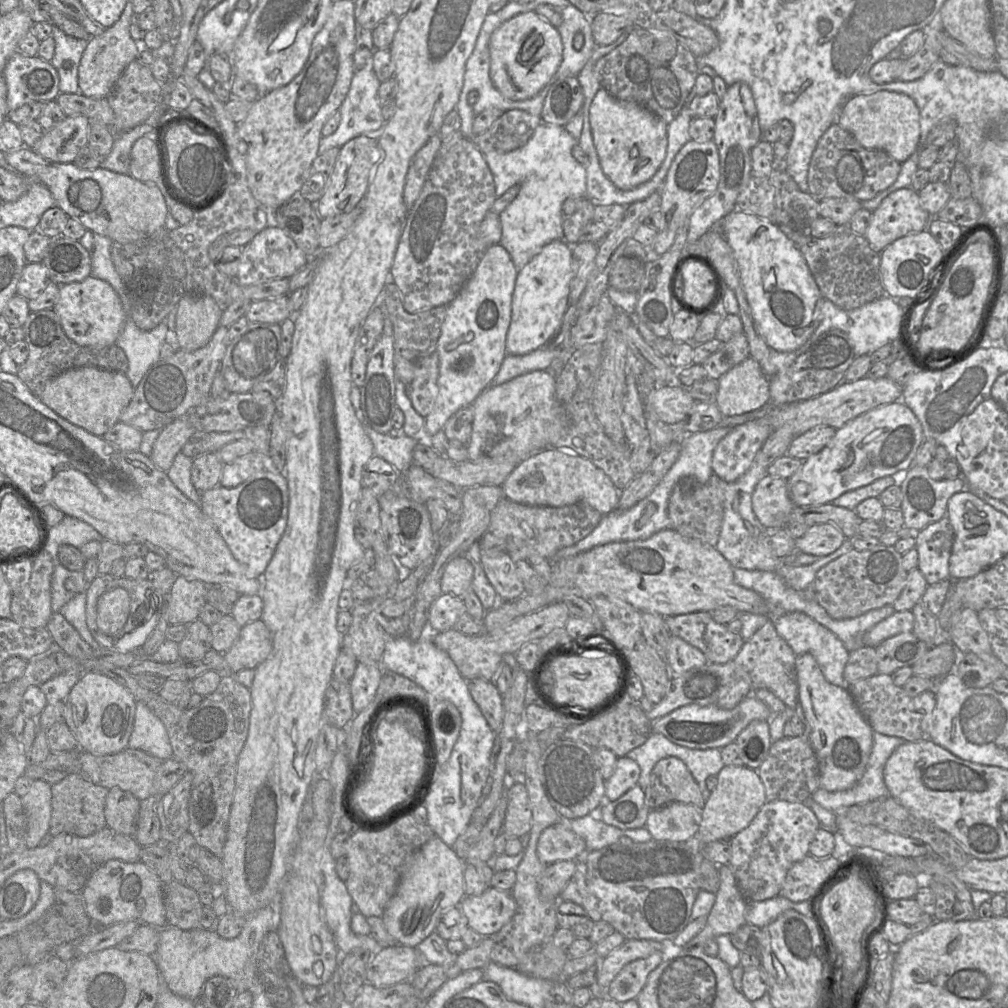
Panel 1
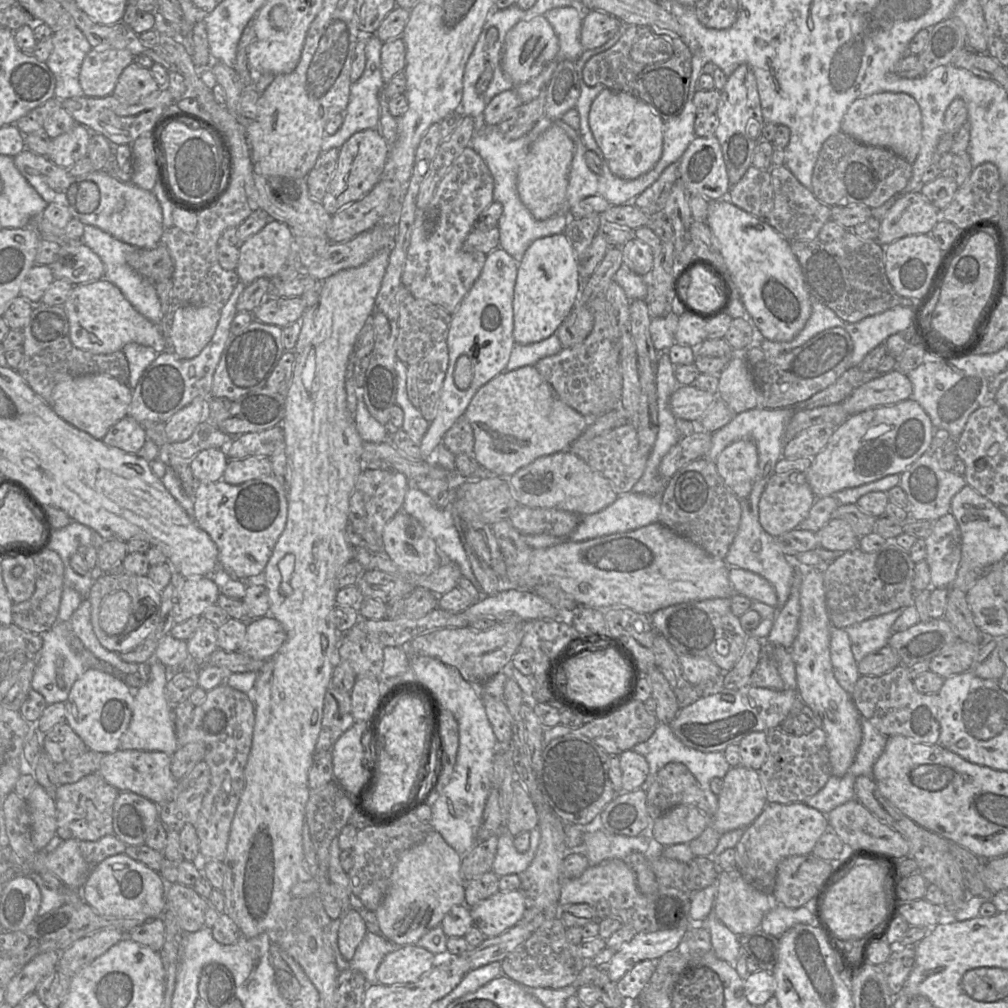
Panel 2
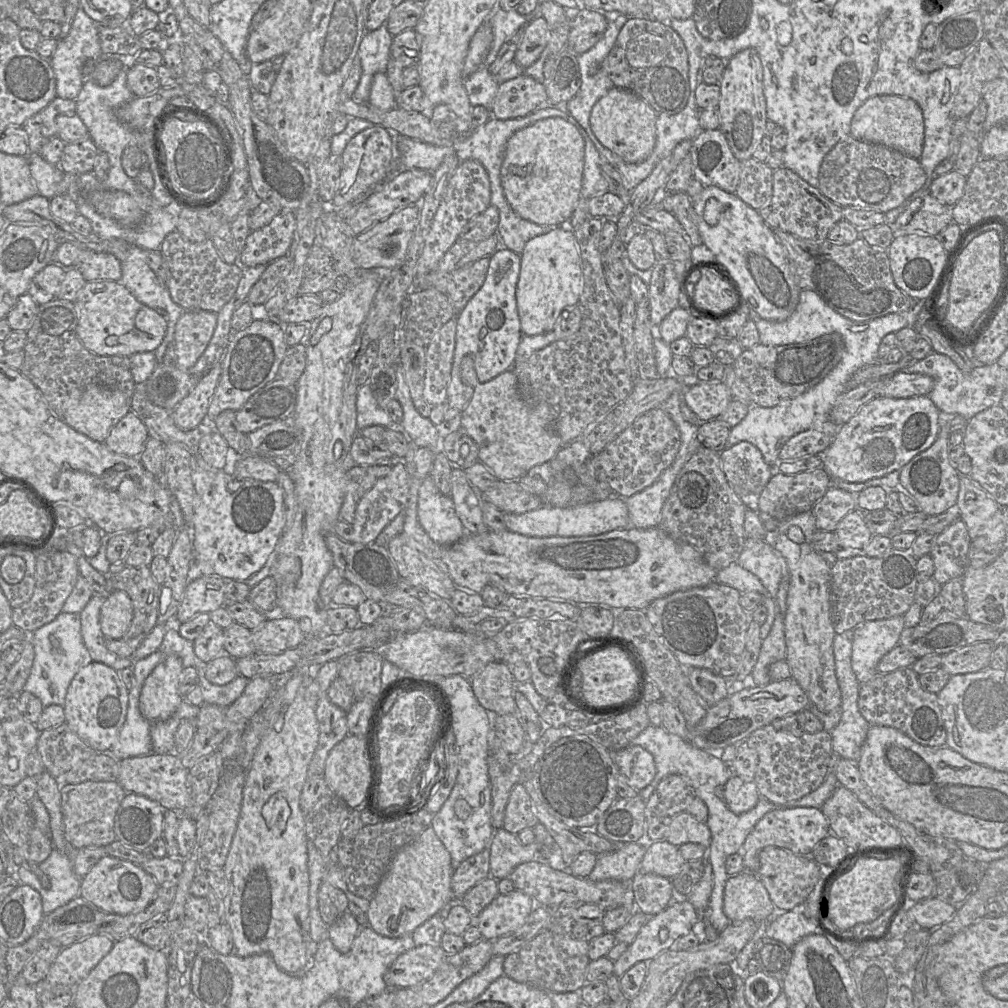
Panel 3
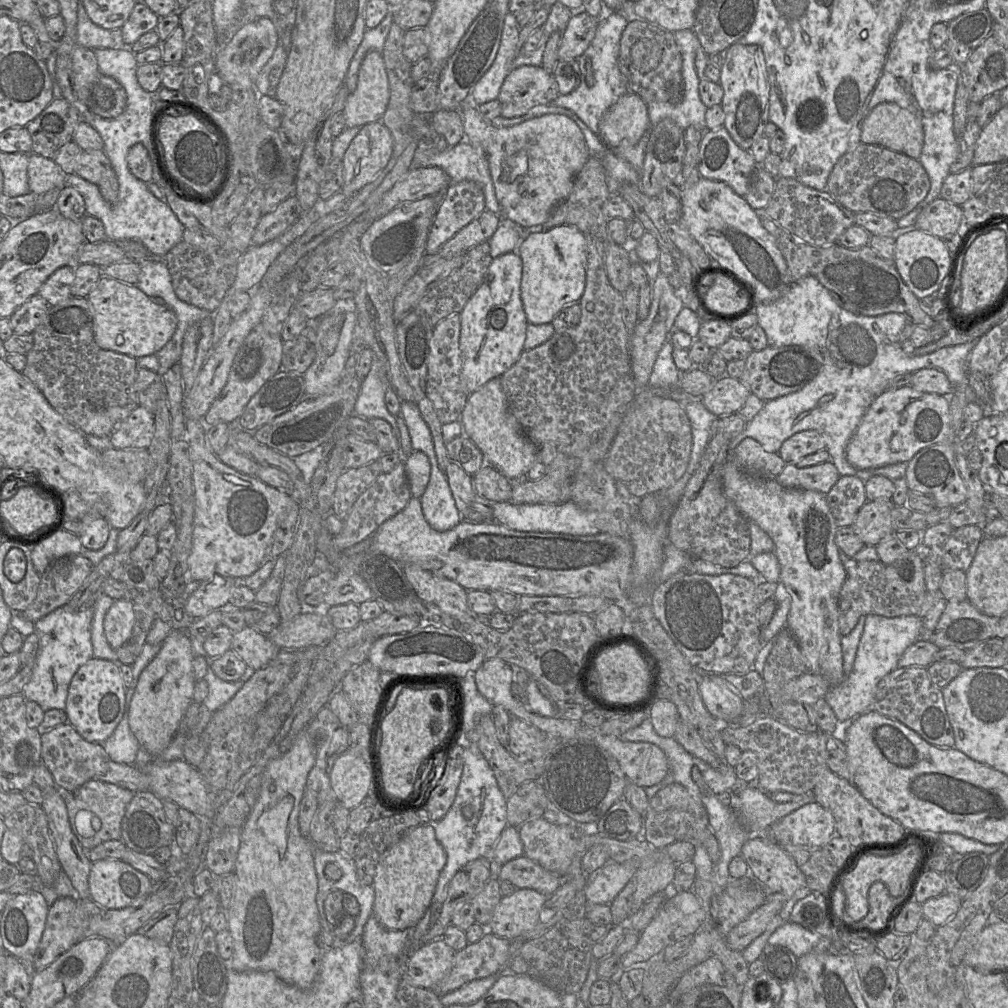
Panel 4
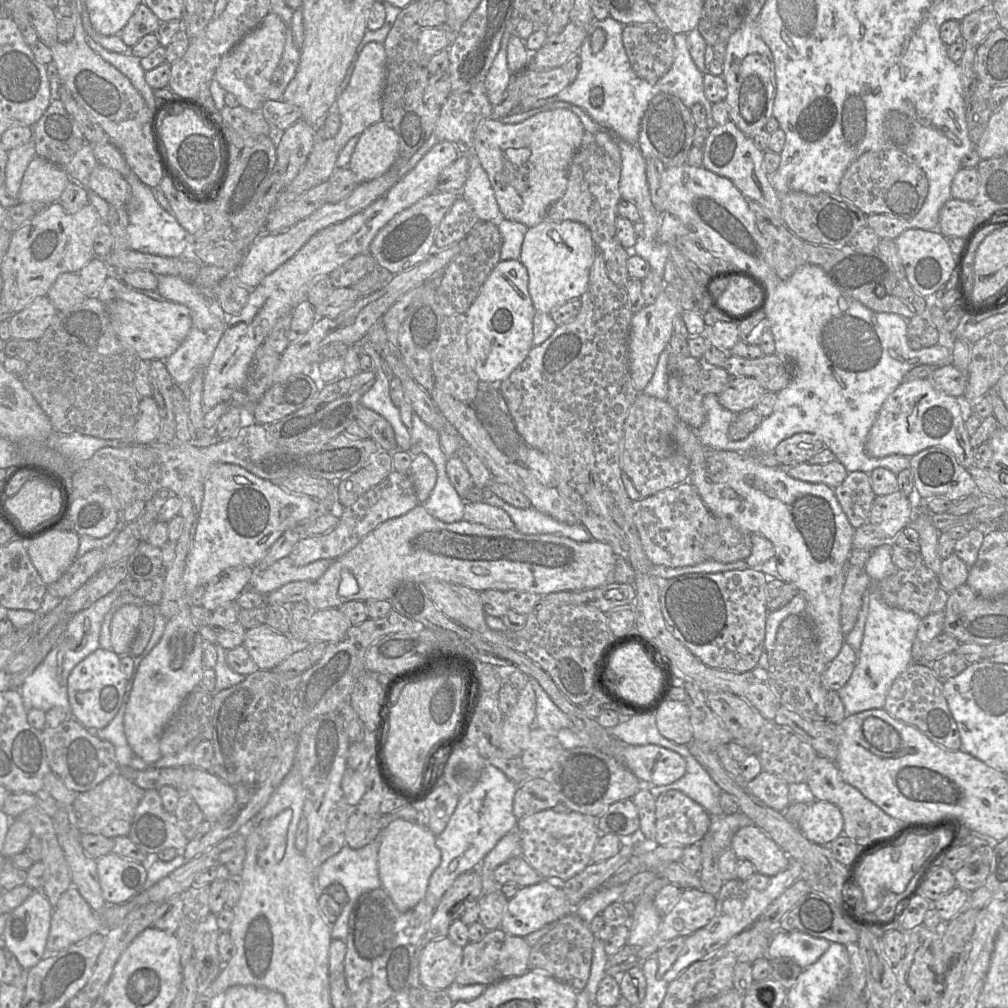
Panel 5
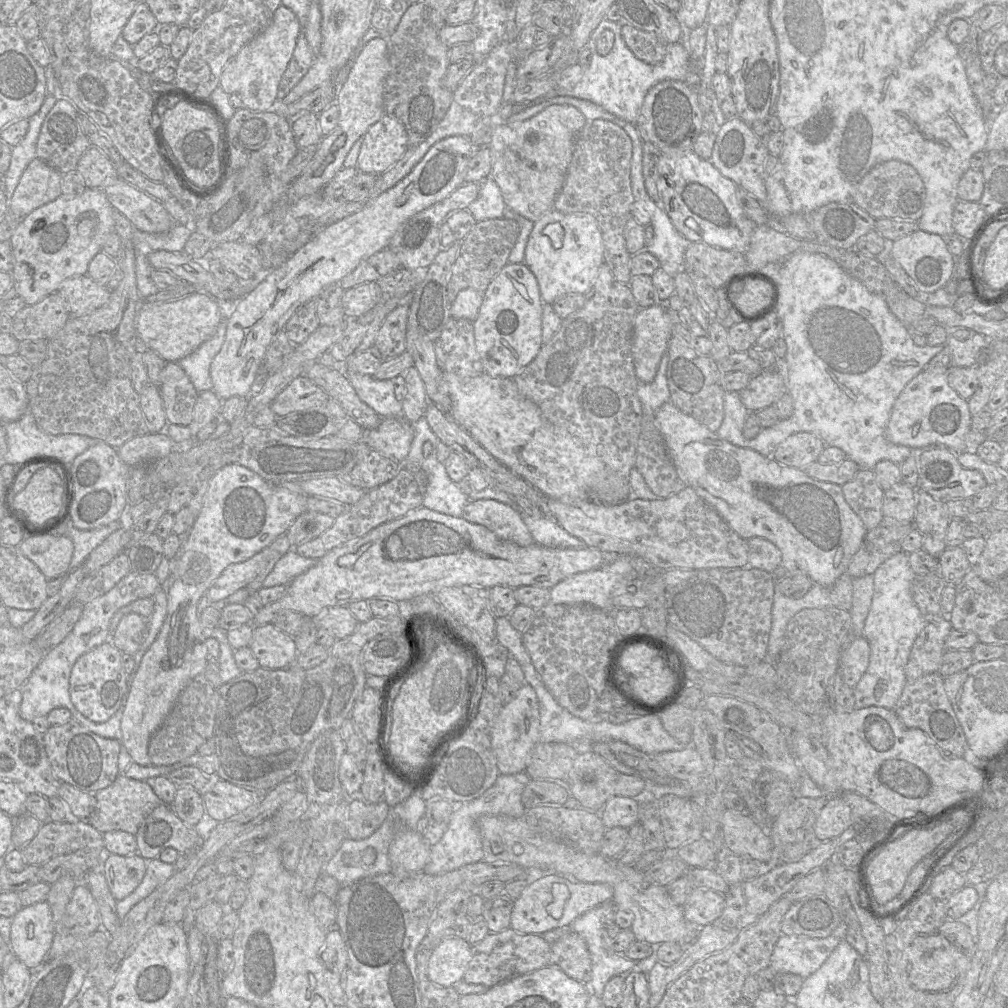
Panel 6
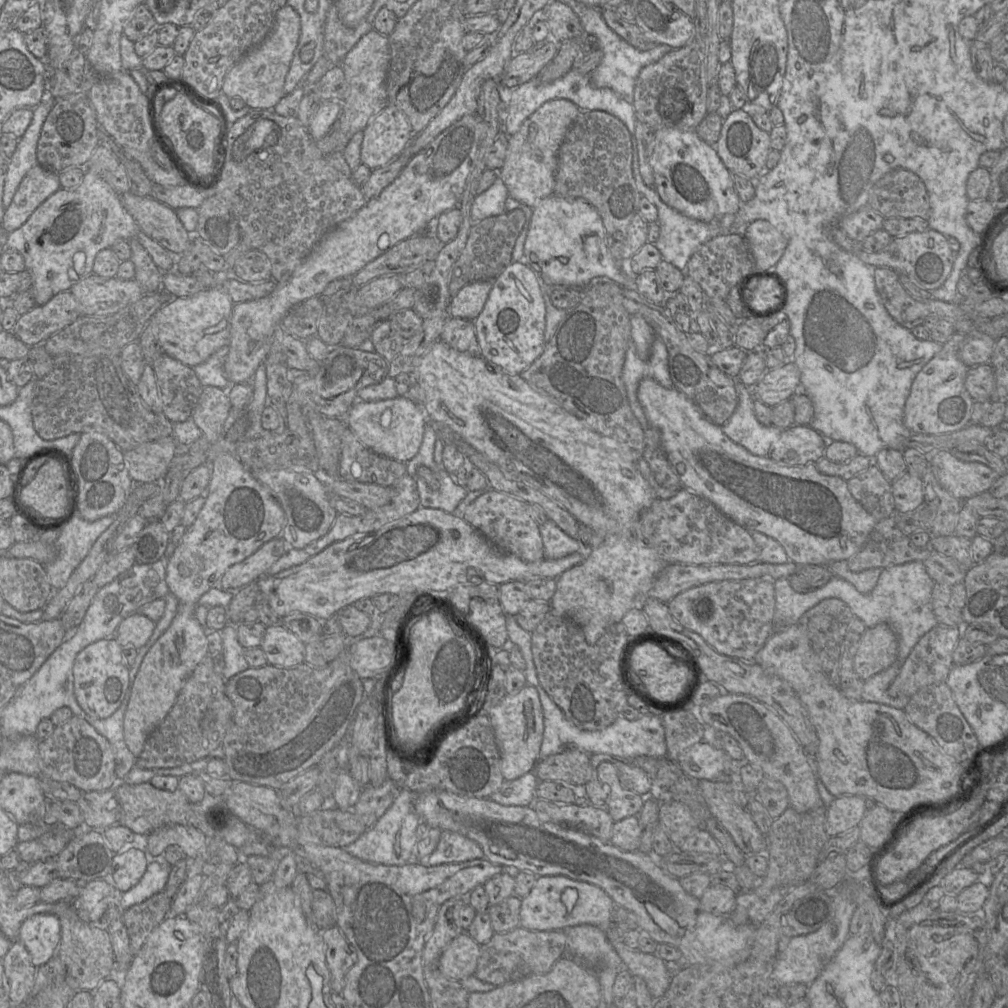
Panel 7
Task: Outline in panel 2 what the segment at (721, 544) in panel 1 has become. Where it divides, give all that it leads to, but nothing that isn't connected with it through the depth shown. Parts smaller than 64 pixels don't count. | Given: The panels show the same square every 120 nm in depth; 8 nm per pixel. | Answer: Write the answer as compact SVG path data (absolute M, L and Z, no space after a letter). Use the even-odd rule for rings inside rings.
M758 472L749 496L741 500L741 519L737 534L725 557L725 562L730 567L737 567L751 571L765 578L775 589L777 605L775 607L775 619L786 603L793 583L795 567L787 560L777 545L776 538L768 534L759 522L759 500L765 489L759 492Z

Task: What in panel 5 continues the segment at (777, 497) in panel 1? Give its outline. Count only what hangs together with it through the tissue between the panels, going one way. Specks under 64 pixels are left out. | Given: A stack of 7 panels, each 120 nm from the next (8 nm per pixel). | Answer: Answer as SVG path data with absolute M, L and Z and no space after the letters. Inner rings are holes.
M838 460L825 464L801 463L786 468L794 479L813 484L825 484L833 489L838 487L848 475L848 471Z

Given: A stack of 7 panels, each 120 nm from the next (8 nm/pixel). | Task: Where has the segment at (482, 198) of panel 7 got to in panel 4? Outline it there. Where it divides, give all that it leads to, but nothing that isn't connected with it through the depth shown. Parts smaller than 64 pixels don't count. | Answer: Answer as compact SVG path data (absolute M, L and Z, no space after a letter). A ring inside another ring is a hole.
M466 139L441 152L429 145L419 145L414 154L413 167L429 166L441 168L449 176L451 183L458 183L464 180L478 183L485 195L486 210L496 215L501 215L501 206L495 195L489 162L484 150L480 146L474 146Z

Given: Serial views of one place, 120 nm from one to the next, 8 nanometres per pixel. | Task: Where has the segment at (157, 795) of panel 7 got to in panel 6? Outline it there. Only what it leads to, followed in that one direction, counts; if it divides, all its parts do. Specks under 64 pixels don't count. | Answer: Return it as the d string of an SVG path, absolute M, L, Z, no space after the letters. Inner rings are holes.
M119 774L108 787L95 793L96 807L88 822L99 832L122 830L135 835L144 819L160 804L164 804L145 780L131 779Z

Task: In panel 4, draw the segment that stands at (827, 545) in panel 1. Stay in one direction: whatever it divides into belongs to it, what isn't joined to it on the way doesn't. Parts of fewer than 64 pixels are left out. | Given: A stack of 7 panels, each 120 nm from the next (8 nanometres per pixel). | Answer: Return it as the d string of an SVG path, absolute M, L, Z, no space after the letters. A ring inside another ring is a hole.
M892 500L867 501L858 511L850 526L866 546L876 546L883 538L895 534L891 510L896 507Z

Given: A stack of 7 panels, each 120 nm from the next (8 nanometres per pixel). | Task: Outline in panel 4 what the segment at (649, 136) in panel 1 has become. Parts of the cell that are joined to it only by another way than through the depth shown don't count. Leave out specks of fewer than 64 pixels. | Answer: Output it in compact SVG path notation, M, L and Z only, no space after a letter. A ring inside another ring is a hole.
M627 92L612 105L603 115L599 123L599 132L607 146L632 147L636 145L643 135L648 134L650 121L647 104L633 92Z

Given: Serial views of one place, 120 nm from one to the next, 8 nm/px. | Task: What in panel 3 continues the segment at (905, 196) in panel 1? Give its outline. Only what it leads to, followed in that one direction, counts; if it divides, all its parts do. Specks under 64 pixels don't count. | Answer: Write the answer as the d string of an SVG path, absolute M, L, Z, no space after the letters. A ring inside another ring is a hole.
M929 194L911 201L889 226L895 237L909 234L937 236L951 223L954 223L951 207Z

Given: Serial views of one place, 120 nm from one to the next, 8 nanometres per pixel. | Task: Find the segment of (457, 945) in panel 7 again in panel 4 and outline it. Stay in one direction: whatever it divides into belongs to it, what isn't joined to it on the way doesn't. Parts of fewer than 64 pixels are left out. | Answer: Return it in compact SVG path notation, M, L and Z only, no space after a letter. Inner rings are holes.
M443 939L420 945L409 957L403 980L413 986L434 989L451 971L455 953Z

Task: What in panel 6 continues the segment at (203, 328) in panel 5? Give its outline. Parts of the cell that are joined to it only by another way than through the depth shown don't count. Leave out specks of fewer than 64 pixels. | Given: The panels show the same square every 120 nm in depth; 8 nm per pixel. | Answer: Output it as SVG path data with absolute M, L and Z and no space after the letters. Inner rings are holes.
M234 306L230 310L227 307L221 309L221 320L215 334L191 354L177 362L188 375L198 393L213 389L210 366L224 343L226 327L233 310Z

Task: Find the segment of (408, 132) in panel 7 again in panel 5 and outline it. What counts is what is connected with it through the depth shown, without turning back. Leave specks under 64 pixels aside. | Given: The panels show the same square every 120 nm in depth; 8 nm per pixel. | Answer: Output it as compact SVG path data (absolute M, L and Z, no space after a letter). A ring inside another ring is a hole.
M384 120L367 127L360 135L348 168L359 182L366 182L386 173L398 156L398 136Z

